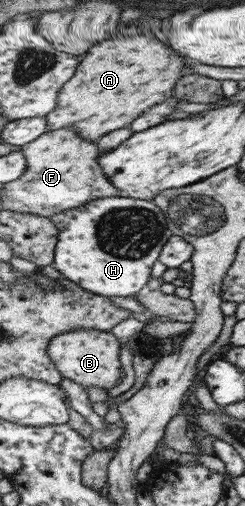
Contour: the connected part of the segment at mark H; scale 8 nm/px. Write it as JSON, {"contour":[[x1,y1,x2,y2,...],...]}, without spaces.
{"contour":[[129,197,101,198,81,207,56,212,48,218,57,229,57,241,52,262,63,278,79,285,81,290,101,297,134,297,150,279,153,262,158,260,163,243,172,235,167,222,152,200,135,200]]}

